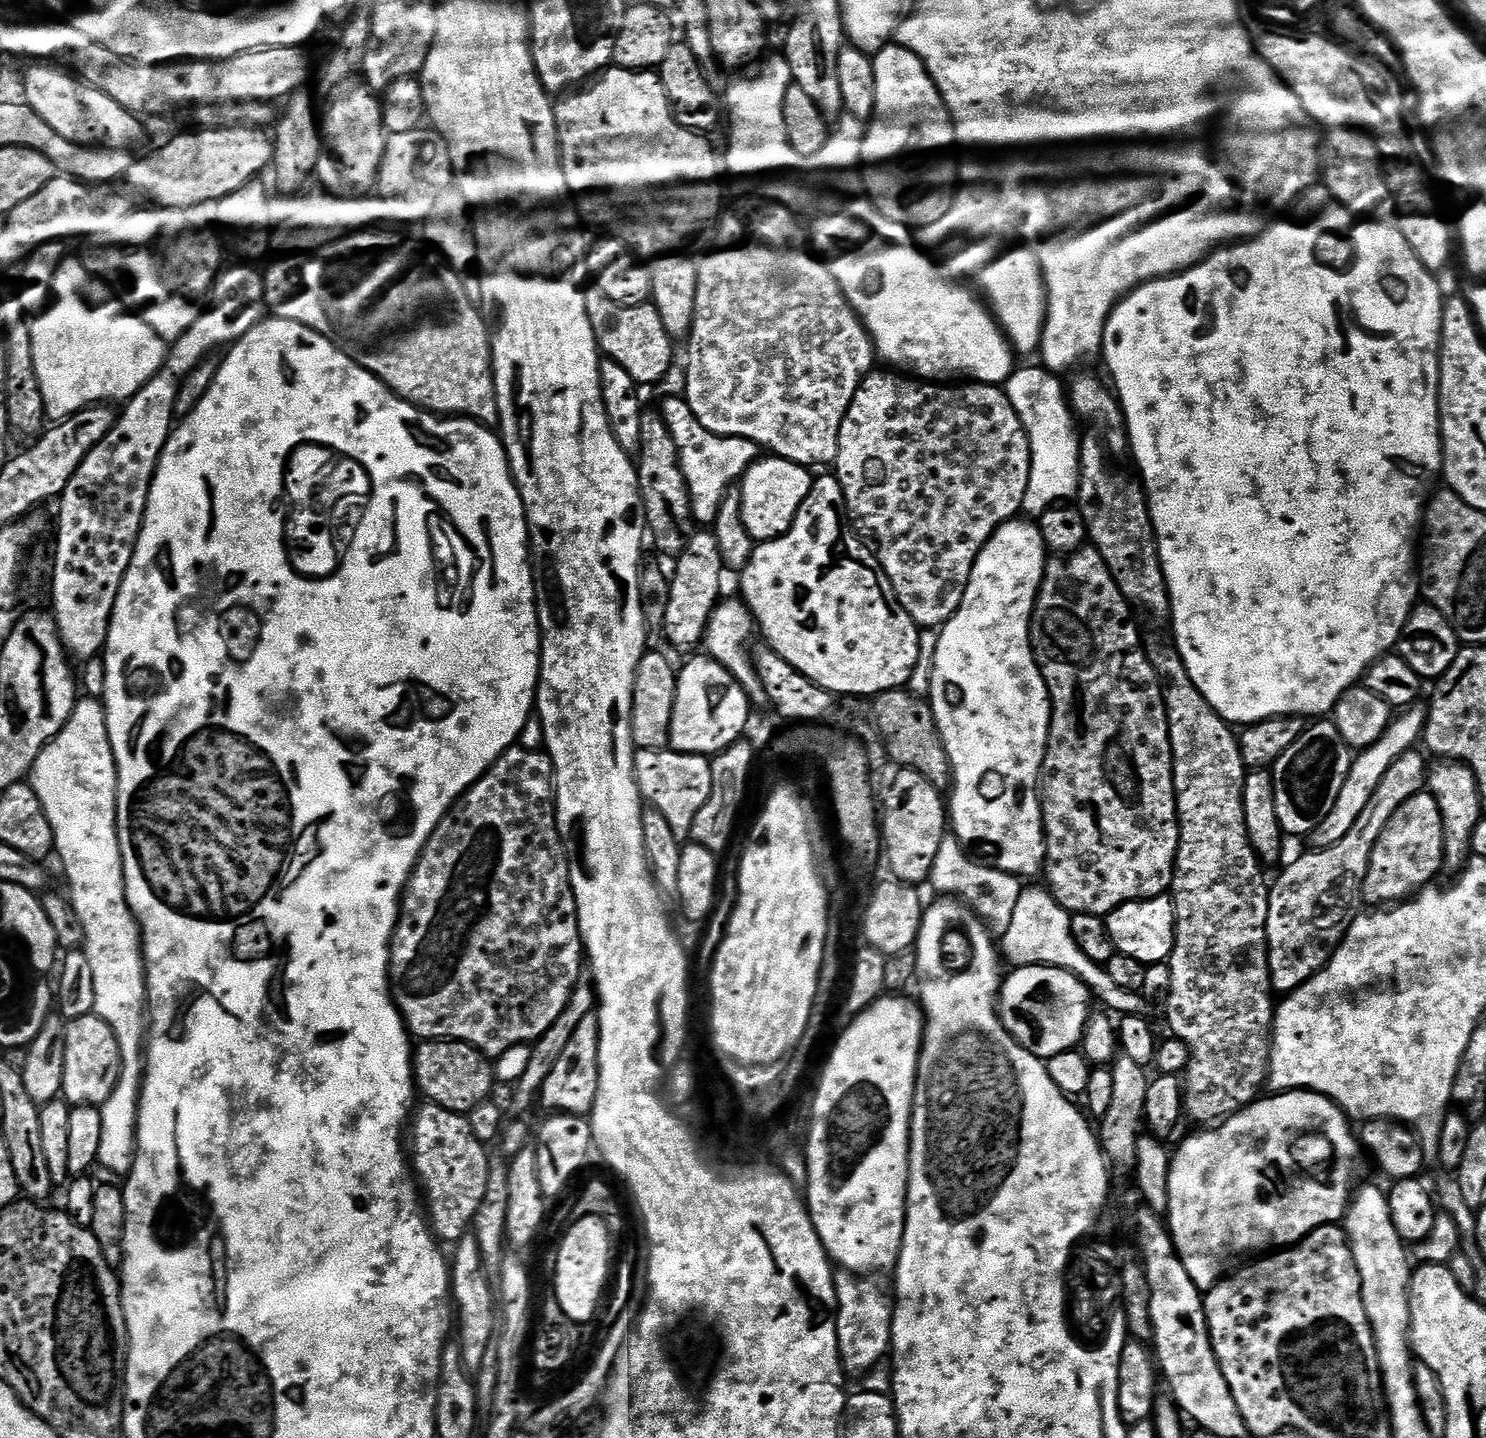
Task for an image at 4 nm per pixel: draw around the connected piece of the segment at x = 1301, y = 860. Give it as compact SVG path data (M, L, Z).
M1420 750L1402 754L1386 770L1382 782L1378 782L1374 798L1370 798L1366 810L1362 810L1362 815L1354 821L1354 827L1337 844L1308 850L1305 856L1298 857L1293 864L1285 863L1284 873L1276 881L1271 881L1266 938L1273 993L1287 994L1298 990L1298 986L1314 978L1314 974L1318 974L1318 970L1330 962L1336 947L1348 933L1348 927L1361 911L1370 854L1374 854L1374 846L1378 838L1382 838L1382 830L1386 830L1398 806L1425 791L1430 764L1424 761L1423 755L1425 753Z

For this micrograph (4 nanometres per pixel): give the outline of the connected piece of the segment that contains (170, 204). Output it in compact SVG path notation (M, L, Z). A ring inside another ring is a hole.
M229 126L201 127L199 131L184 132L149 156L133 159L126 175L127 187L133 193L149 196L153 205L162 208L199 209L200 204L211 205L246 186L272 163L274 140L265 129Z

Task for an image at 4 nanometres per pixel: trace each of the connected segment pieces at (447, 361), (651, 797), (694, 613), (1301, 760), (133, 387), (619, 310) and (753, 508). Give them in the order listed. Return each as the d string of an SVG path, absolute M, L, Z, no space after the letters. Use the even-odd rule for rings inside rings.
M361 230L334 238L328 244L315 249L311 254L292 254L280 258L277 264L272 264L264 277L264 302L267 311L275 319L298 322L318 334L322 334L338 350L342 350L358 366L362 366L370 374L379 378L388 389L415 408L425 412L439 414L444 418L467 418L485 426L492 426L500 419L498 402L496 401L496 383L492 377L492 337L490 324L484 321L483 311L470 306L466 299L463 279L435 251L429 250L423 243L415 244L412 240L403 240L400 236L391 236L388 232L372 232Z
M639 750L636 754L636 781L645 805L666 818L674 838L687 841L692 835L694 818L706 806L712 789L712 761L709 757L671 750Z
M710 530L693 531L686 542L686 550L675 557L674 564L676 569L671 569L670 572L670 603L666 605L666 622L662 636L663 639L668 639L670 647L691 653L703 645L704 631L708 628L712 612L722 599L720 583L726 577L726 569L722 554L718 554L718 538Z
M1324 718L1305 727L1298 742L1294 742L1270 769L1274 782L1274 810L1278 810L1278 822L1285 834L1311 837L1322 818L1334 810L1334 802L1338 802L1342 782L1346 782L1346 774L1350 774L1353 759L1353 749L1348 747L1342 734L1338 734L1331 719Z
M65 258L63 262L58 266L58 270L54 274L54 282L52 283L52 295L54 299L51 301L50 307L47 310L41 311L39 315L35 317L36 321L31 321L30 327L32 330L32 345L34 346L34 370L38 374L38 386L42 390L42 402L44 403L44 414L45 417L49 421L59 422L65 420L66 418L70 418L75 412L80 412L83 408L90 408L93 406L103 405L105 402L112 402L108 400L120 400L119 402L127 402L131 396L135 394L138 390L142 390L142 386L146 386L146 382L150 382L153 378L156 377L160 373L160 369L164 366L164 361L166 359L166 341L161 338L158 334L154 334L154 330L150 330L150 326L146 326L146 322L140 319L139 316L133 314L117 297L114 295L113 289L109 287L107 283L101 282L97 277L93 276L91 272L88 271L88 267L85 266L83 259L76 258L76 260L72 260L72 258Z
M595 286L585 291L584 297L586 314L601 353L607 359L618 362L618 366L622 366L622 370L626 370L626 374L630 374L636 384L656 384L671 370L674 341L670 334L666 334L666 326L655 304L649 302L642 306L618 306L618 302L610 302L610 298L603 296Z
M771 454L758 458L744 471L739 481L742 522L757 542L777 540L790 530L802 502L812 489L813 473L803 464L795 464Z

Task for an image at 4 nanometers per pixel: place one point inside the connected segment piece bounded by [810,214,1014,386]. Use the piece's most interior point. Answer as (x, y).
(926, 326)

